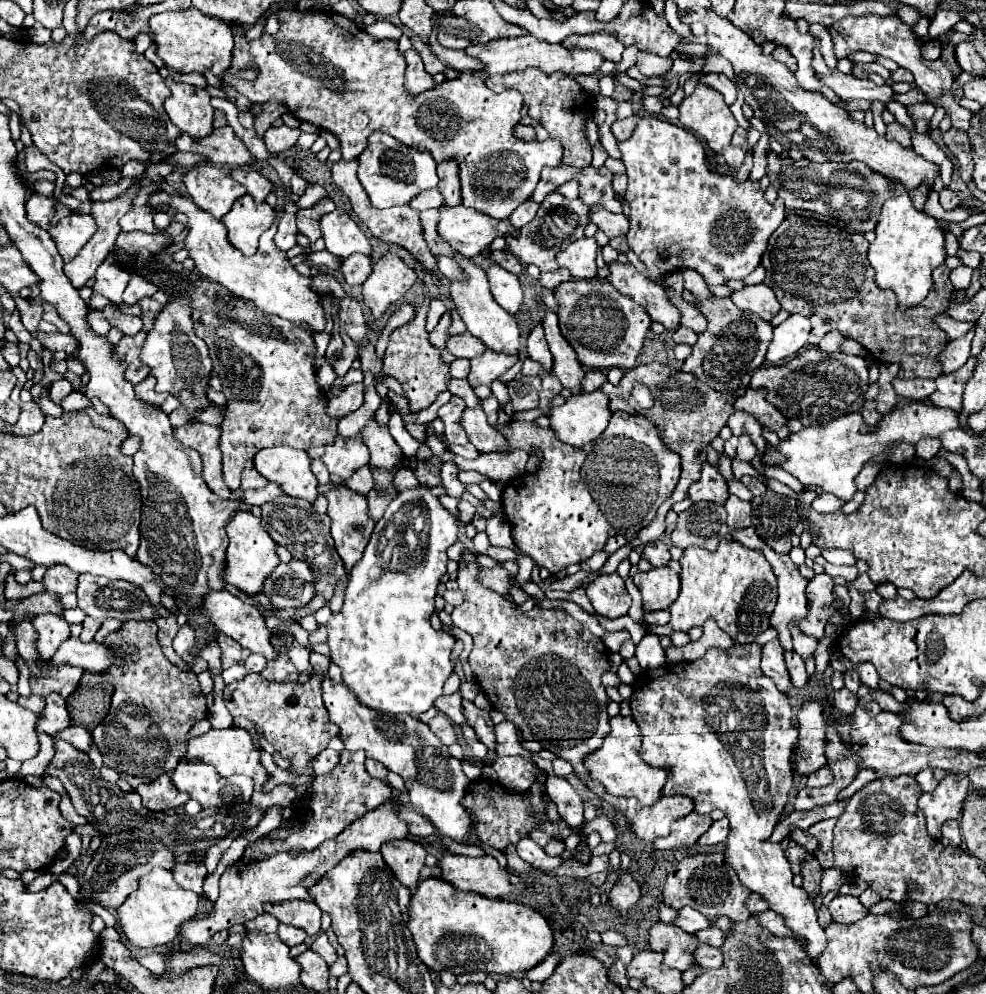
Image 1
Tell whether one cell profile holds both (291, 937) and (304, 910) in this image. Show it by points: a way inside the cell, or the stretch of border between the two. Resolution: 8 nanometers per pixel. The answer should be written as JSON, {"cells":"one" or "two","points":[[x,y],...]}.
{"cells":"two","points":[[279,924],[286,924],[295,928],[298,927],[298,929],[304,930],[309,935],[309,939]]}

